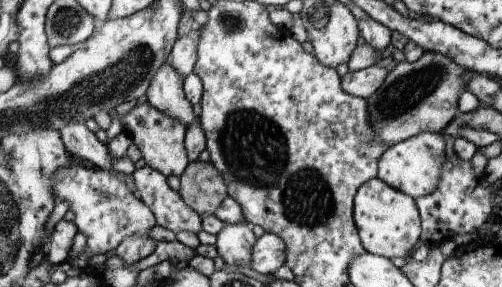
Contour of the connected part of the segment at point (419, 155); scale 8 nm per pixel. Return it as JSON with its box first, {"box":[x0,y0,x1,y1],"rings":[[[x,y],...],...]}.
{"box":[378,132,446,199],"rings":[[[420,132],[404,141],[388,146],[378,163],[378,177],[389,186],[418,199],[439,188],[446,161],[446,142],[441,132]]]}

